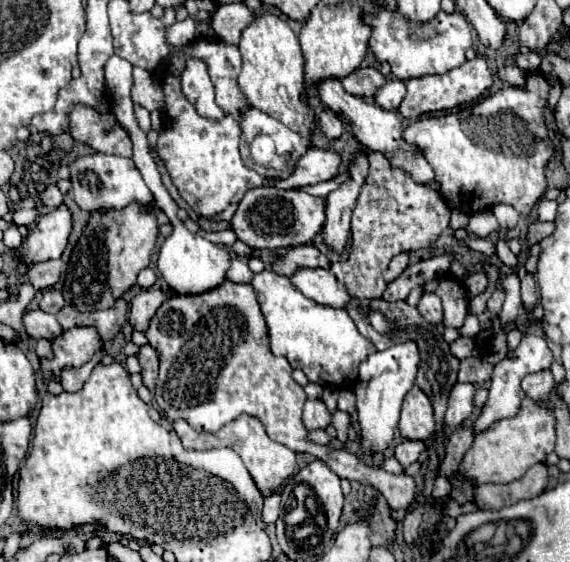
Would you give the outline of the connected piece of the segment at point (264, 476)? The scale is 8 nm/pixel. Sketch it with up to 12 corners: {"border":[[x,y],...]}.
{"border":[[241,414],[217,434],[173,424],[187,450],[229,446],[269,496],[295,470],[295,452]]}

